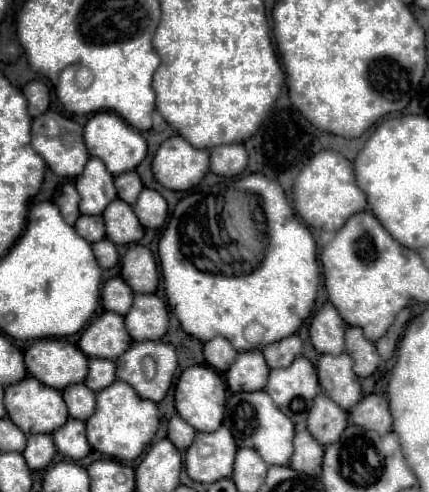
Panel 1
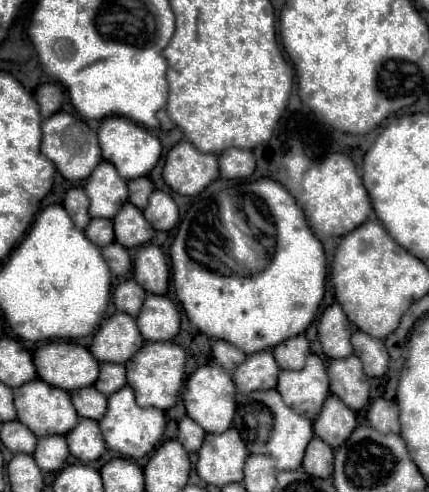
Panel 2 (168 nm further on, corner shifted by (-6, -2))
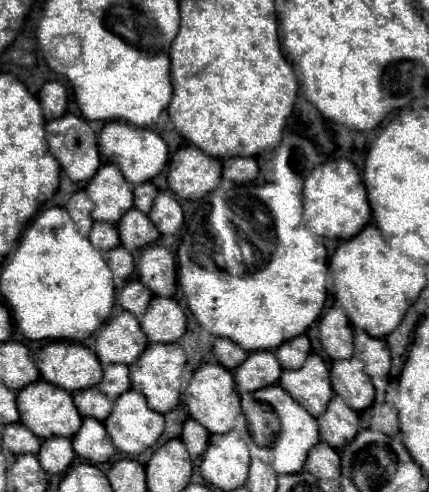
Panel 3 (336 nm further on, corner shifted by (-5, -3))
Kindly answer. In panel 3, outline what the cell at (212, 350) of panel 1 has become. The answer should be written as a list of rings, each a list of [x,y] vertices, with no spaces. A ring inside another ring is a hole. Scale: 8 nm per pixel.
[[[216,338],[216,342],[214,342],[214,356],[216,356],[216,360],[218,360],[224,368],[234,370],[234,368],[238,368],[238,366],[246,360],[248,352],[242,350],[242,348],[238,348],[238,344],[234,344],[232,340]]]

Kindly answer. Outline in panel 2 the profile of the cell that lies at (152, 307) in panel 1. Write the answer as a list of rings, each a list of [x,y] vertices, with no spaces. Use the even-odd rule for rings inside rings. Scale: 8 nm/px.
[[[147,295],[137,327],[145,341],[171,341],[179,333],[179,313],[175,303],[163,295]]]

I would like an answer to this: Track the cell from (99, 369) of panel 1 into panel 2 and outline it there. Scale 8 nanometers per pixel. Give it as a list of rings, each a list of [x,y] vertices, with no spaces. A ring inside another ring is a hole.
[[[103,363],[101,365],[101,375],[95,383],[95,389],[105,393],[105,395],[111,395],[119,387],[123,387],[125,383],[127,383],[125,381],[125,367],[119,367],[117,363]]]

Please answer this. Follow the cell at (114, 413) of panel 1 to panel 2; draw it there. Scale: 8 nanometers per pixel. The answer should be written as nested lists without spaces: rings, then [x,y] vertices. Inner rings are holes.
[[[125,385],[123,389],[115,391],[115,395],[109,397],[107,413],[99,421],[99,429],[103,433],[107,449],[117,451],[119,455],[129,457],[129,459],[141,459],[161,441],[163,431],[165,431],[165,413],[155,407],[145,407],[145,409],[139,407],[135,403],[135,395],[131,387]]]

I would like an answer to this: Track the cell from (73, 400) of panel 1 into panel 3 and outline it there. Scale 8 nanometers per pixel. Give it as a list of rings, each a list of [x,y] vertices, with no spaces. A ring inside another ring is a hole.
[[[84,388],[74,394],[74,404],[80,416],[92,416],[96,420],[104,420],[110,414],[110,400],[98,392],[98,388]]]

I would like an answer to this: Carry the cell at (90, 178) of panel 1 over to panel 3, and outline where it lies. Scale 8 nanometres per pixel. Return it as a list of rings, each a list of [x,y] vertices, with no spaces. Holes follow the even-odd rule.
[[[102,164],[102,168],[94,174],[94,180],[88,182],[86,192],[94,202],[94,220],[118,222],[120,216],[132,206],[128,182],[122,172],[118,172],[116,164]]]

